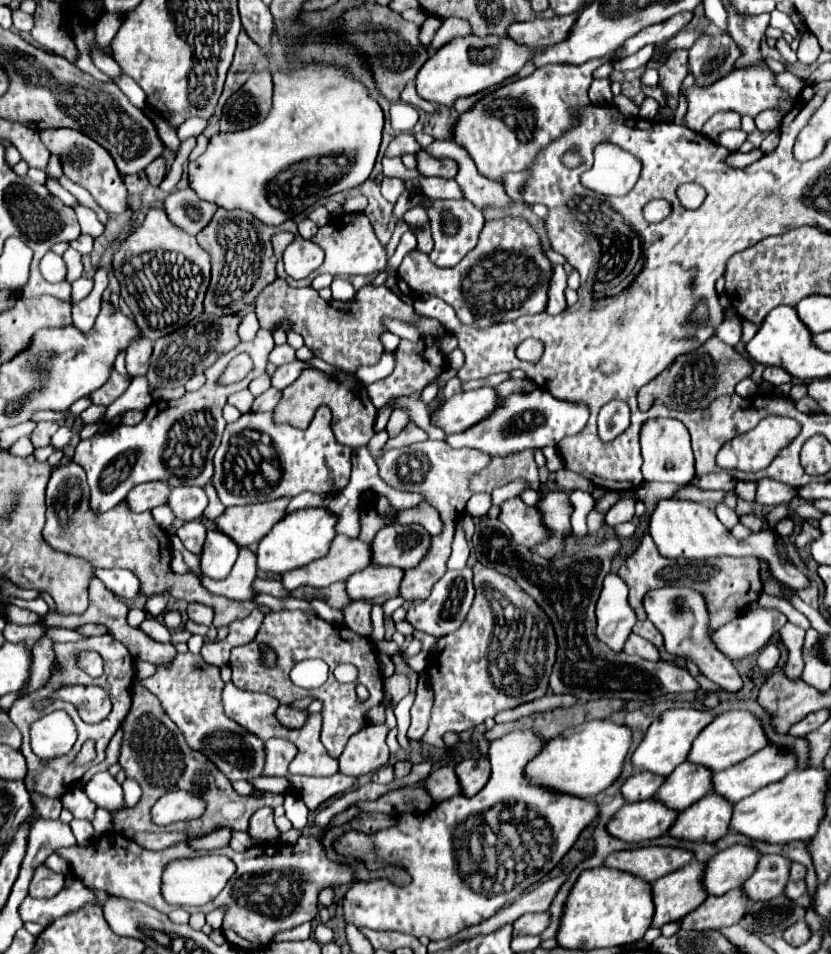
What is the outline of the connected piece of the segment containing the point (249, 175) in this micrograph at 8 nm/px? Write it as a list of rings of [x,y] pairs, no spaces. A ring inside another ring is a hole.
[[[310,65],[306,69],[290,71],[290,73],[274,73],[274,105],[268,117],[244,131],[236,133],[218,133],[210,139],[206,151],[188,165],[188,187],[202,201],[210,201],[222,209],[240,209],[250,211],[258,221],[266,225],[282,225],[284,221],[296,217],[310,205],[314,205],[320,195],[330,197],[340,191],[354,189],[362,185],[374,167],[380,139],[384,115],[380,105],[368,97],[368,91],[362,83],[350,79],[342,69]],[[322,157],[346,157],[348,167],[344,173],[330,173],[330,169],[320,171]]]

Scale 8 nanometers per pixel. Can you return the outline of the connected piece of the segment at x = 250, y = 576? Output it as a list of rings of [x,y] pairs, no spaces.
[[[240,547],[238,559],[230,571],[230,575],[222,581],[212,581],[208,577],[202,579],[202,585],[216,595],[224,595],[234,601],[254,601],[258,597],[252,583],[256,581],[256,567],[252,565],[252,557],[256,557],[250,549]]]

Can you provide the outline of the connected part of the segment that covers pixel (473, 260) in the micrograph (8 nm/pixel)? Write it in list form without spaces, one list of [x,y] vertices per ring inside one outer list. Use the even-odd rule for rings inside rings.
[[[494,219],[486,221],[480,233],[478,245],[466,253],[466,257],[452,269],[436,267],[426,253],[410,251],[400,263],[396,283],[402,295],[416,299],[440,297],[454,307],[458,319],[464,325],[486,329],[494,323],[512,321],[520,315],[534,315],[546,307],[546,291],[550,281],[550,261],[540,251],[540,241],[526,219]],[[506,301],[518,303],[518,307],[502,309]]]

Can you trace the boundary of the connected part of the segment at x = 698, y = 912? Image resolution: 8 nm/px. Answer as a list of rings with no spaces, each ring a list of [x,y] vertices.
[[[740,889],[728,891],[726,895],[708,895],[706,901],[680,919],[682,929],[722,929],[740,923],[746,913],[746,897]]]

